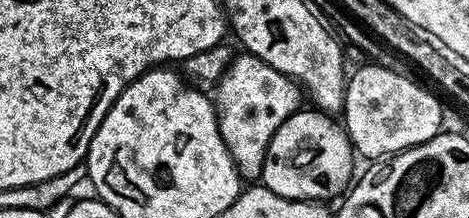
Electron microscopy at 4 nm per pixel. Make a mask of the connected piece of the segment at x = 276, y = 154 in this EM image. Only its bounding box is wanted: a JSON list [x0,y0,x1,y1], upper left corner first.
[262,108,354,202]

